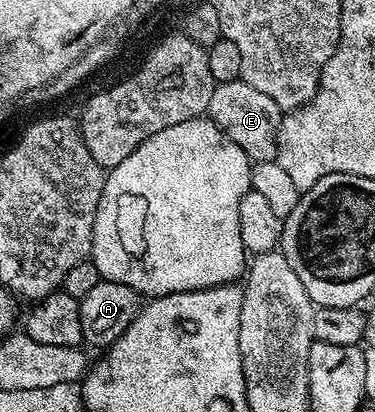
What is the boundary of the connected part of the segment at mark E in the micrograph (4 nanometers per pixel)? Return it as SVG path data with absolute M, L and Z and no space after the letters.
M241 79L217 84L214 94L210 94L210 106L206 113L207 119L214 121L253 162L275 160L281 115L282 110L272 99Z

